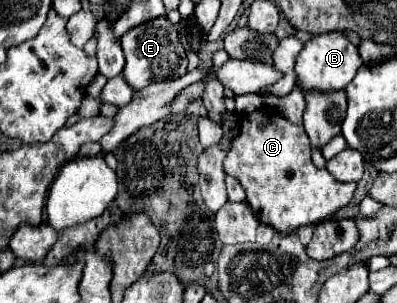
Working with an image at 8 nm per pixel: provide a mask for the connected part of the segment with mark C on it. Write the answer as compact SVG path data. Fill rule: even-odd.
M269 109L253 111L241 119L241 135L233 141L233 147L225 157L225 171L229 175L233 175L247 191L247 203L249 203L253 215L261 223L271 225L275 231L279 231L283 235L293 233L295 229L299 229L303 225L315 225L315 223L331 217L335 211L339 211L341 207L345 207L351 201L351 197L357 189L355 183L333 181L333 177L327 169L317 169L311 161L311 145L309 145L309 137L307 137L305 129L299 125L293 125L285 117L281 117Z

